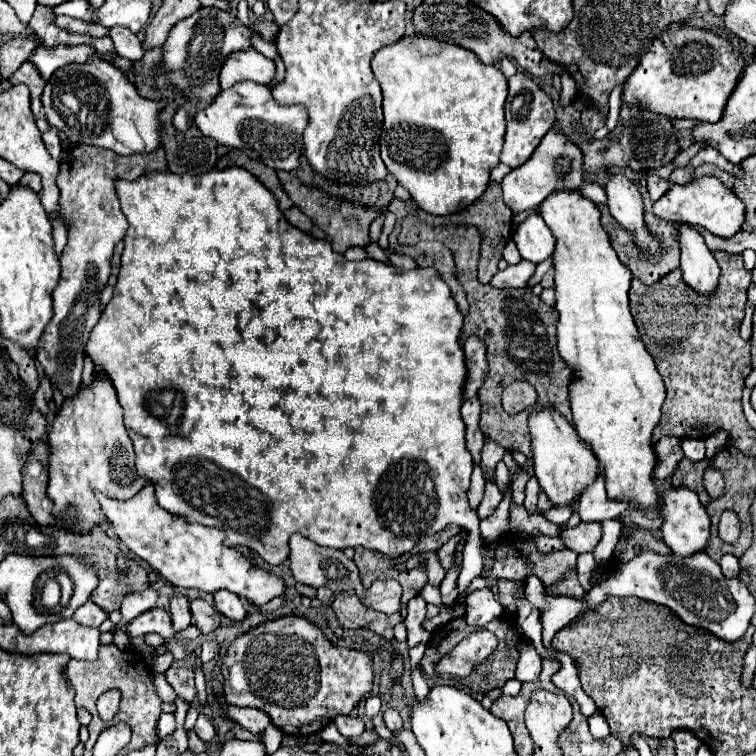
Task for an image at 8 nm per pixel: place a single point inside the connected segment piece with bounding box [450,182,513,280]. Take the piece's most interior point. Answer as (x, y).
(489, 213)

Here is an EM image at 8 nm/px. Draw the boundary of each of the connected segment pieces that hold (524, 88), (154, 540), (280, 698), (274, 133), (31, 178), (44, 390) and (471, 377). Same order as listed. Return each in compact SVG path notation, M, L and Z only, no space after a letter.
M516 72L512 78L508 78L508 98L506 98L506 136L504 136L504 150L500 160L510 166L522 166L532 152L536 150L536 146L540 144L540 140L544 138L544 134L554 126L556 122L556 108L552 98L538 86L532 82L532 78L524 72Z
M148 482L130 500L114 500L104 496L102 492L96 492L96 498L118 540L128 546L132 554L158 570L170 584L178 588L198 588L204 592L230 590L256 606L262 606L284 592L282 578L260 568L252 570L248 558L224 544L224 532L164 512L164 508L156 504L154 484Z
M282 616L276 620L268 620L238 636L234 644L230 644L224 656L222 676L224 676L224 694L228 704L260 708L272 718L272 722L284 734L296 738L318 734L336 716L350 714L354 706L360 704L366 696L370 696L374 688L374 668L370 654L354 648L334 646L316 624L312 624L302 616Z
M240 82L222 90L214 104L196 112L196 126L204 136L242 150L248 158L260 160L274 170L294 170L300 162L300 140L308 124L308 112L302 106L280 106L270 90L256 82Z
M26 172L26 174L20 178L18 186L30 186L34 192L40 192L40 190L42 190L42 186L40 186L40 176L38 176L38 174L32 174L32 172Z
M46 376L39 380L39 387L34 393L34 408L38 408L42 414L47 415L50 413L48 403L53 397L52 385Z
M468 336L464 342L464 356L466 356L466 366L468 366L464 398L474 398L478 394L480 384L484 382L484 376L488 376L484 342L478 336Z

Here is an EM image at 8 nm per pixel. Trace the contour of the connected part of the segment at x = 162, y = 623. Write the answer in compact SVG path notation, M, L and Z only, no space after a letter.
M152 608L152 610L146 610L146 612L138 614L126 626L126 632L130 636L144 636L144 634L156 632L156 634L160 634L166 640L174 638L174 634L176 634L174 628L172 628L172 616L170 616L170 612L162 610L162 608Z

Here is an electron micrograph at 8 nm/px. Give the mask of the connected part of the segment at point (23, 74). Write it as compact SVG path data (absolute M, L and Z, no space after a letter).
M24 62L10 78L8 82L14 86L14 84L26 84L30 88L30 98L32 98L32 112L36 118L42 118L42 102L40 102L40 96L42 96L42 90L44 90L44 78L40 76L40 72L34 68L34 64L30 62Z

